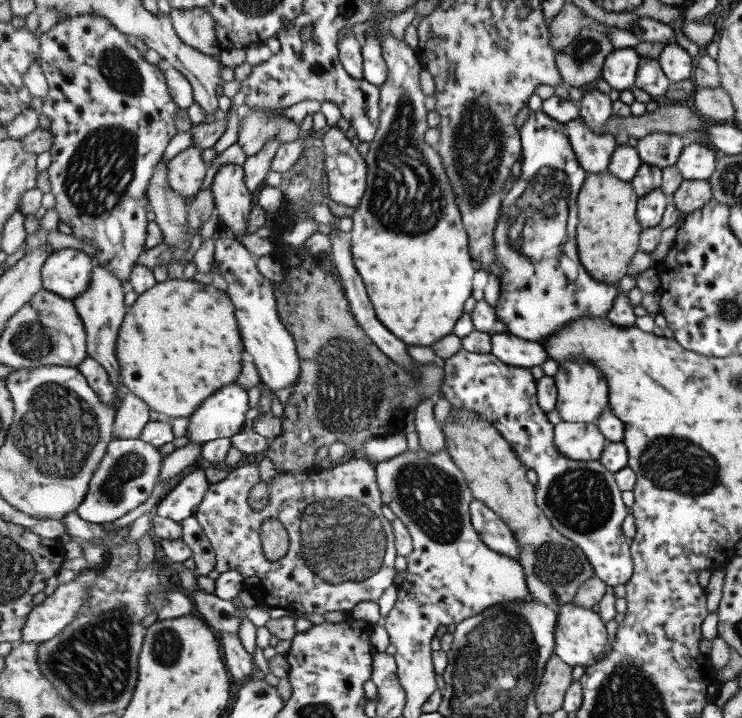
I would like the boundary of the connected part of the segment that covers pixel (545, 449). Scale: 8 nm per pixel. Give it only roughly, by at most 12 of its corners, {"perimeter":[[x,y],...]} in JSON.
{"perimeter":[[464,348],[453,411],[499,429],[537,500],[609,586],[634,576],[615,473],[555,444],[530,368]]}

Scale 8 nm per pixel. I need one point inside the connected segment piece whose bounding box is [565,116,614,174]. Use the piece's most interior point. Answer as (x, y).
(594, 150)

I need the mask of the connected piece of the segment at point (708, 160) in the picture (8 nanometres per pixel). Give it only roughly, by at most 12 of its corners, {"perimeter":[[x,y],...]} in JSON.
{"perimeter":[[688,142],[677,168],[687,180],[707,180],[718,153]]}

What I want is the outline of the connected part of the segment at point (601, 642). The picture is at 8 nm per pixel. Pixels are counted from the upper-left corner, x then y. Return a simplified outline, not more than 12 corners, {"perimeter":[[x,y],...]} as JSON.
{"perimeter":[[573,602],[557,615],[555,654],[572,667],[605,652],[600,613]]}

